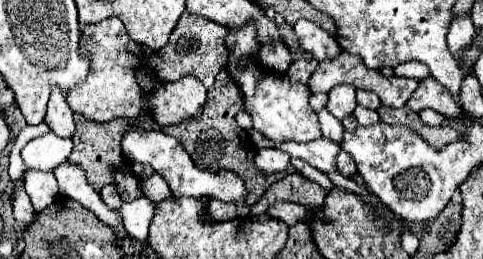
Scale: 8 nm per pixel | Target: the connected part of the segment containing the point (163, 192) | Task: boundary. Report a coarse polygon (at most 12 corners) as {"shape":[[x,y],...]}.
{"shape":[[158,173],[144,183],[144,195],[158,203],[172,197],[168,183]]}

